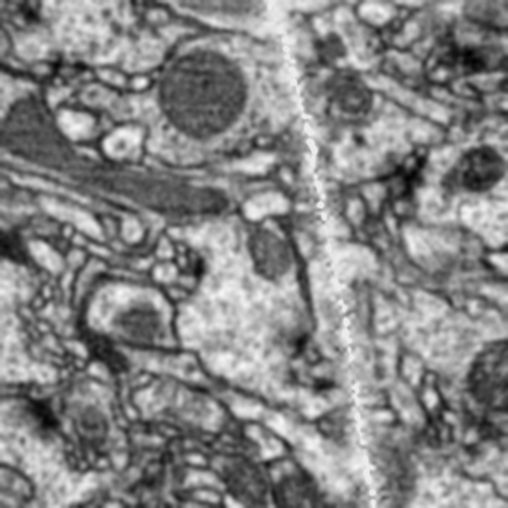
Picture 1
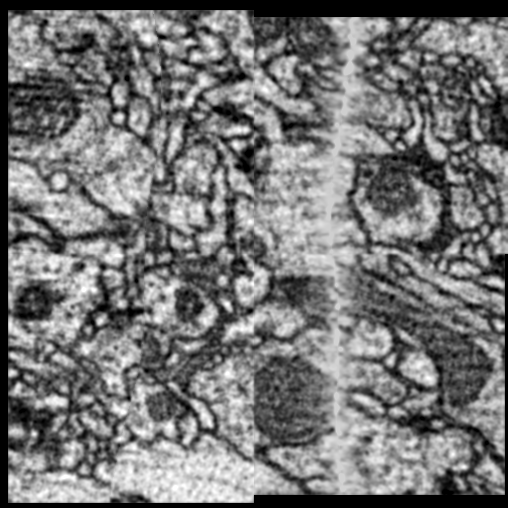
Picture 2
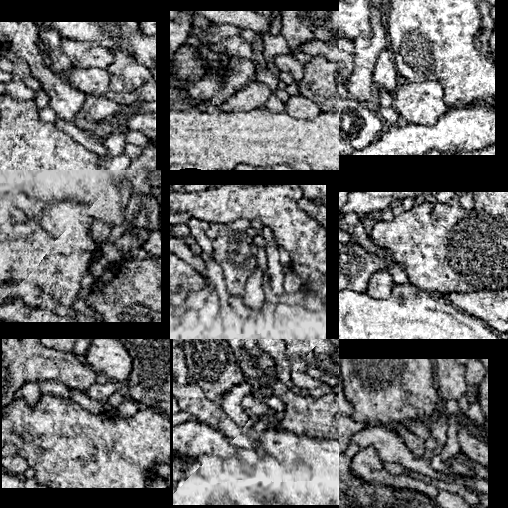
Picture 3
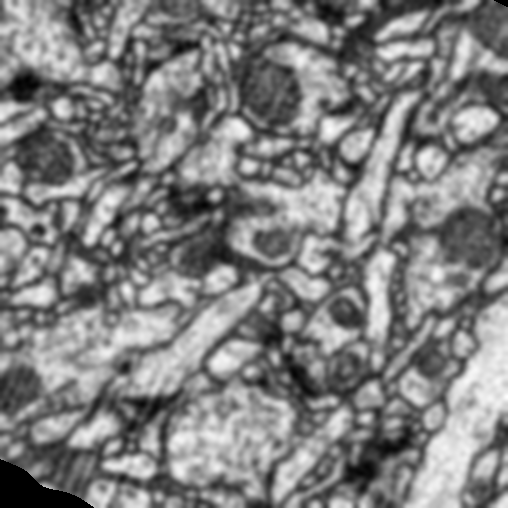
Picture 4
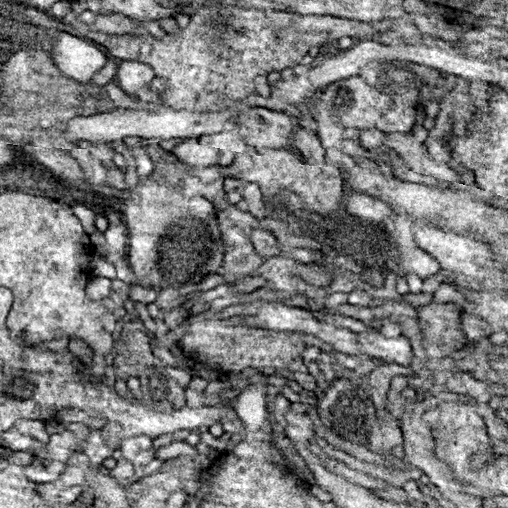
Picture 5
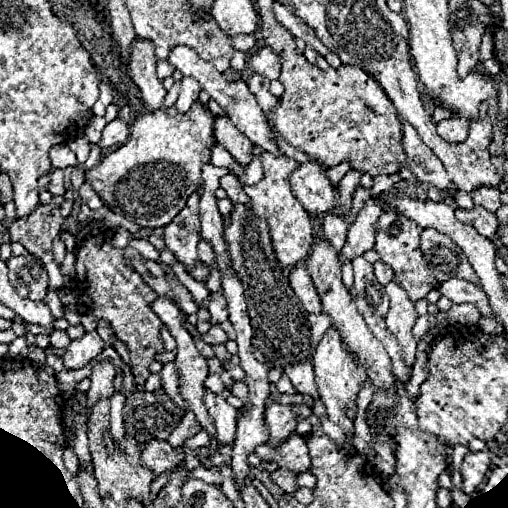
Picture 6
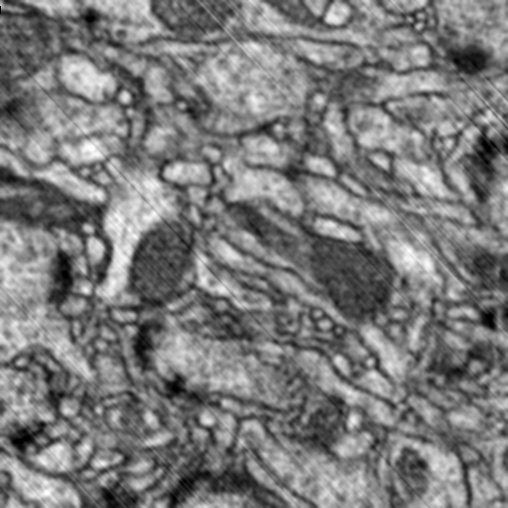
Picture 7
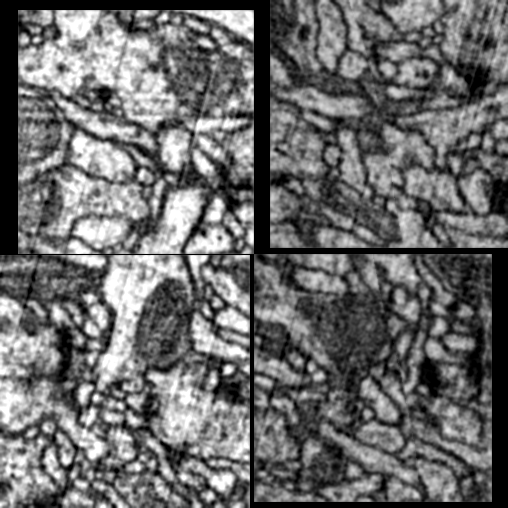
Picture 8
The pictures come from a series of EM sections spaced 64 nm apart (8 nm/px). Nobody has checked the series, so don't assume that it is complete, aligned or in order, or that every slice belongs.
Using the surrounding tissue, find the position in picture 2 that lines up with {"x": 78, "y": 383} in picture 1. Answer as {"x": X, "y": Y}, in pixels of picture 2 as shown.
{"x": 460, "y": 142}

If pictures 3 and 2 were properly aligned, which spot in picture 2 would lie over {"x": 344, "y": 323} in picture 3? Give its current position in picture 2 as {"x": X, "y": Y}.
{"x": 154, "y": 467}

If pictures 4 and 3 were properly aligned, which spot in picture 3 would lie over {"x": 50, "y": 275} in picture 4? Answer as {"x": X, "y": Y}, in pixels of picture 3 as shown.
{"x": 84, "y": 97}

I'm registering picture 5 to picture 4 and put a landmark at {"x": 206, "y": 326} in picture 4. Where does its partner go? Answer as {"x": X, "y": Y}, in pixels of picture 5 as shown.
{"x": 457, "y": 220}

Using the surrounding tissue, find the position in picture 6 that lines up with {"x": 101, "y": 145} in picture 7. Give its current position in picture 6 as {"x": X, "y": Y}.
{"x": 193, "y": 60}

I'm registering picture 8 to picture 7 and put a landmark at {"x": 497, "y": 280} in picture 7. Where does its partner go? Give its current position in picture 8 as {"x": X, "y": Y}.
{"x": 483, "y": 292}

